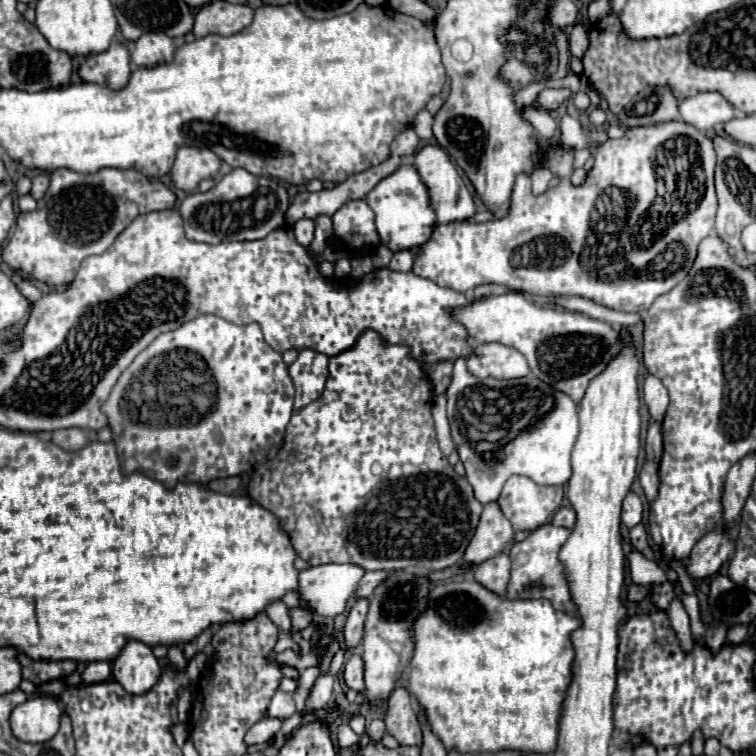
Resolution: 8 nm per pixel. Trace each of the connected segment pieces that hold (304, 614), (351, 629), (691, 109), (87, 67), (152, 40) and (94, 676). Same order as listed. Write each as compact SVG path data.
M292 608L292 610L290 610L290 616L292 616L292 630L294 630L294 632L304 630L306 626L312 624L312 612L310 612L310 610Z
M356 600L344 626L344 646L348 650L354 650L364 638L366 612L368 612L368 600Z
M716 92L686 98L678 104L678 112L686 124L692 124L702 132L718 128L734 118L734 108Z
M112 42L106 52L88 56L78 68L78 74L84 82L102 84L114 90L120 90L128 84L130 72L130 52L120 42Z
M148 32L136 40L132 62L140 68L170 62L174 58L174 42L164 32Z
M90 662L82 672L84 684L98 684L110 678L110 664L108 662Z

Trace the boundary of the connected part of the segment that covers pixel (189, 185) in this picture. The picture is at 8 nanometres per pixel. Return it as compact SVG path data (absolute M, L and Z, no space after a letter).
M184 146L178 150L170 176L176 188L184 192L196 192L198 184L206 178L214 178L220 166L222 166L222 160L210 148Z

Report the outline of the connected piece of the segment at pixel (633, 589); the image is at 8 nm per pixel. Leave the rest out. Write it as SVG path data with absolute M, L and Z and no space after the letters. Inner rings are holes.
M630 584L628 586L628 600L630 602L640 602L648 596L648 586L640 586L640 584Z

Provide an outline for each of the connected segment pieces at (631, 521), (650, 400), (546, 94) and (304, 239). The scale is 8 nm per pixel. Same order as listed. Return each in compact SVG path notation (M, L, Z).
M628 492L624 502L622 502L622 524L626 524L628 528L640 524L642 512L644 512L642 500L634 492Z
M650 374L644 380L642 392L644 392L644 402L650 410L650 416L660 422L666 414L666 408L668 408L668 390L664 388L664 384L656 376Z
M546 88L544 92L540 92L540 94L536 96L534 106L538 106L540 110L556 110L556 108L560 108L562 102L568 100L568 98L566 98L566 92L564 92L564 94L556 94L556 92L560 92L560 90L566 90L566 88Z
M298 220L294 226L294 236L302 246L308 246L314 238L314 220Z

